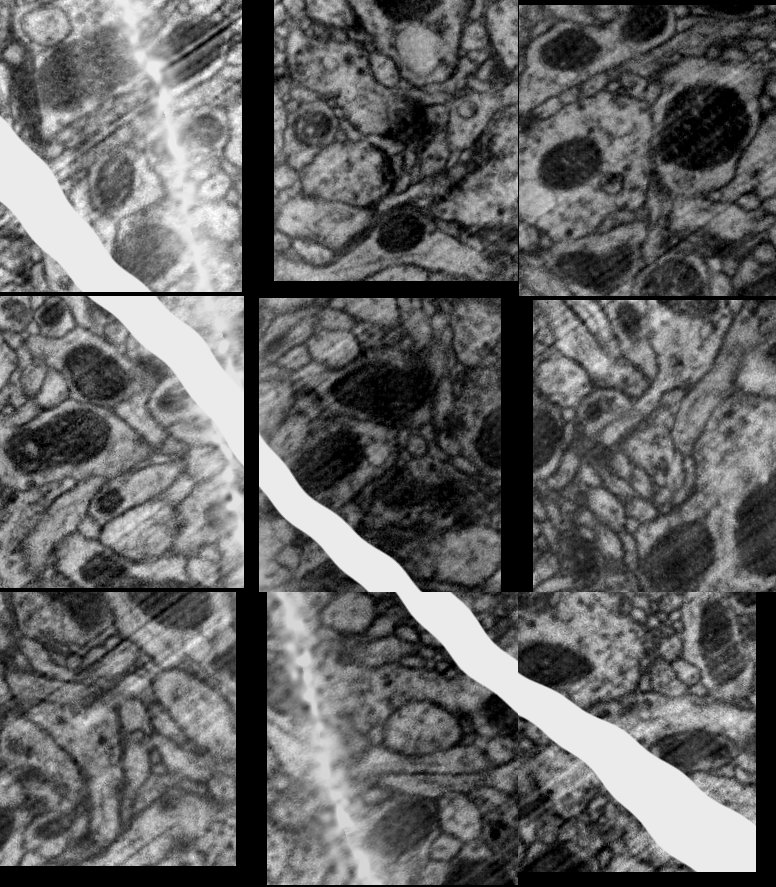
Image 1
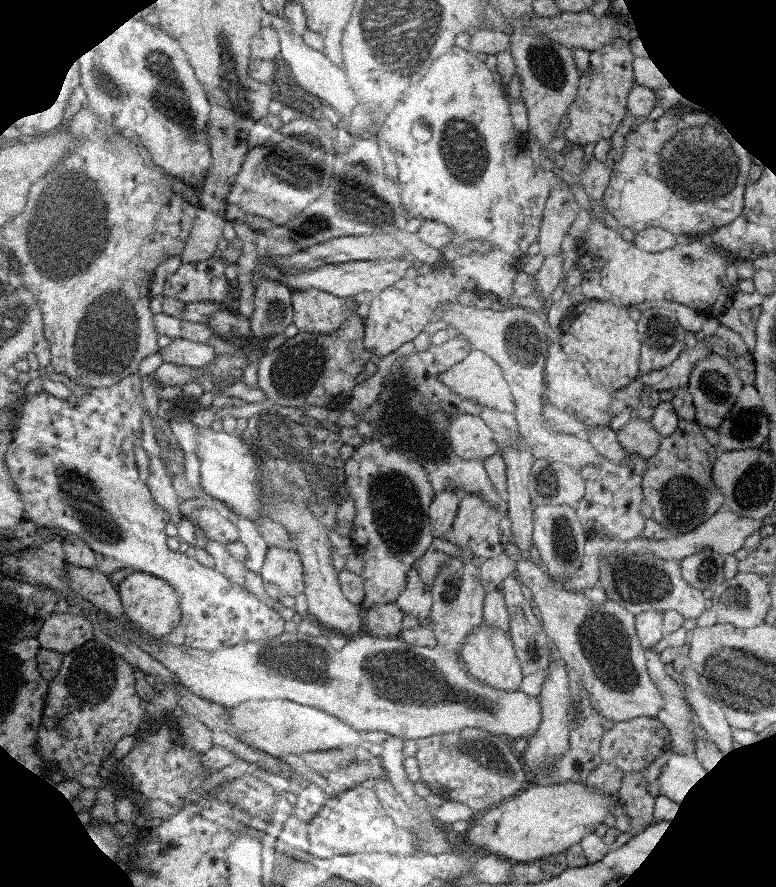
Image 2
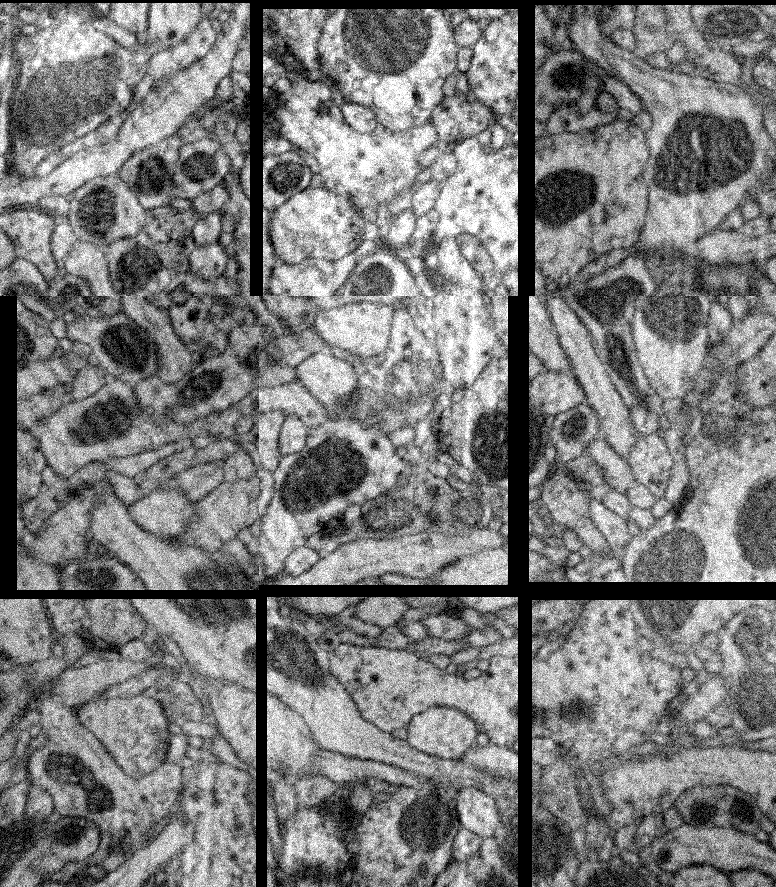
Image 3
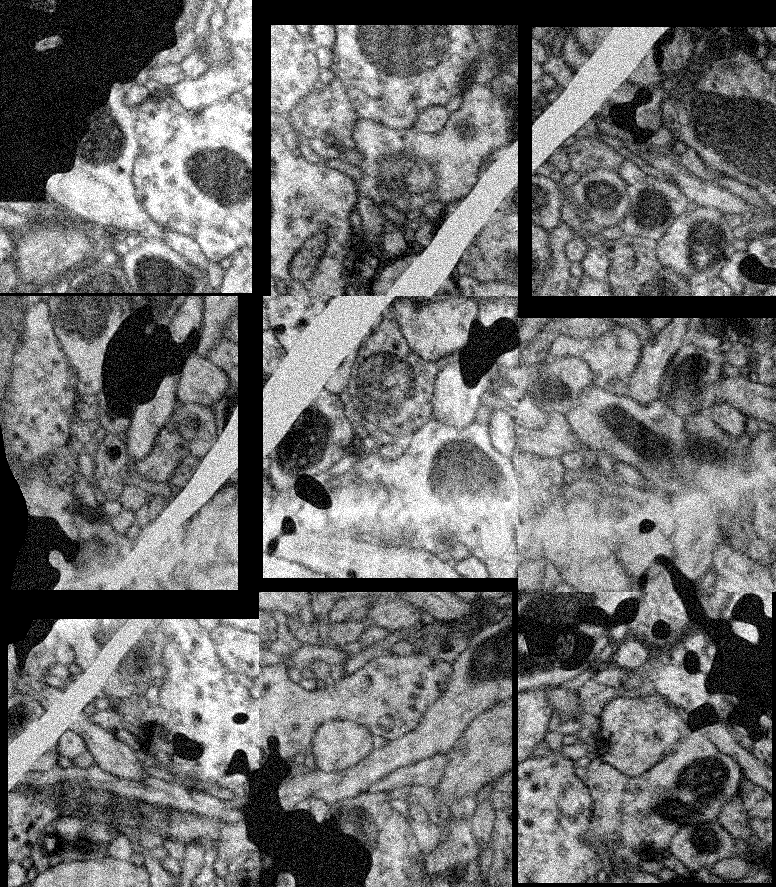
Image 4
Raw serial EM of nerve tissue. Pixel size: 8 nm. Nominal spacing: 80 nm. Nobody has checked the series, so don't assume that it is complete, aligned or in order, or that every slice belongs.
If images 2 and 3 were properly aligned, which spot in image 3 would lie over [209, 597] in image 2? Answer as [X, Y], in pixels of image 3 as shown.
[404, 683]

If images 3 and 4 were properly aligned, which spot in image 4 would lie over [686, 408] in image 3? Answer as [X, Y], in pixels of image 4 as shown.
[80, 405]

